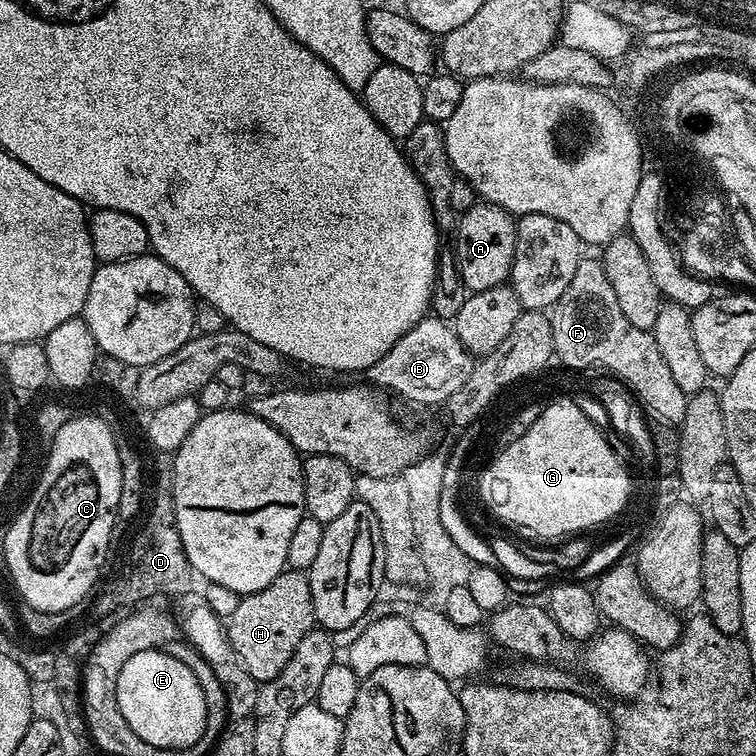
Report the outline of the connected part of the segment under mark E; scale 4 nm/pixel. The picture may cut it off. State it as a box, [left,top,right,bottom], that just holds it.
[116,648,206,748]

